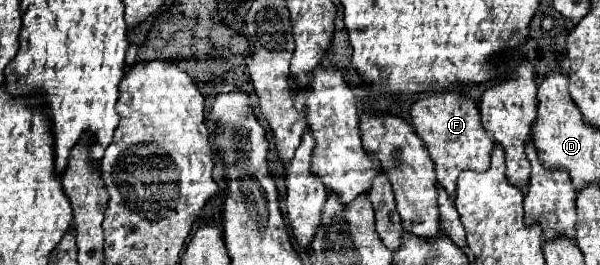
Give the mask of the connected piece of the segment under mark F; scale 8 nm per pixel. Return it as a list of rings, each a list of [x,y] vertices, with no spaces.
[[[452,92],[428,94],[426,98],[420,98],[418,102],[412,104],[410,116],[418,136],[424,140],[424,146],[428,148],[430,158],[434,160],[440,186],[446,188],[450,198],[454,198],[456,178],[462,170],[472,168],[484,172],[490,166],[490,152],[494,140],[480,122],[480,112],[476,102],[470,102],[462,94],[452,94]]]

